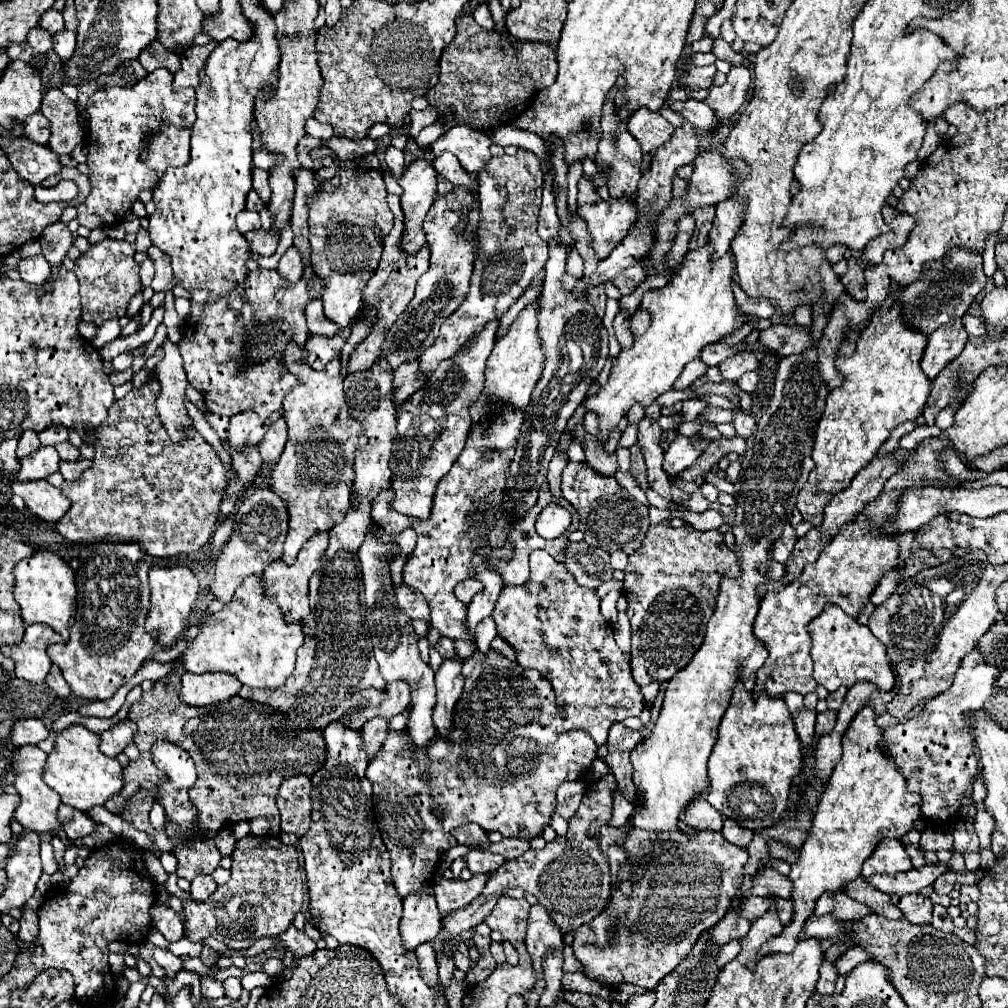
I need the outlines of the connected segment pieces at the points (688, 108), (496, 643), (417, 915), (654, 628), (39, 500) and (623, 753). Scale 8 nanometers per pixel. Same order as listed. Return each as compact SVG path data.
M685 100L685 102L671 102L669 108L677 114L681 114L693 128L697 130L709 130L715 122L713 110L699 100Z
M495 638L493 642L491 642L491 648L495 648L497 652L503 652L509 660L517 660L517 654L515 654L515 650L511 650L511 646L509 646L509 642L505 642L503 638Z
M423 884L419 892L413 892L403 900L403 918L401 918L401 936L409 950L415 950L419 944L429 942L441 930L441 916L435 904L435 894L429 884Z
M669 520L653 524L643 540L643 546L629 556L625 570L623 590L629 602L627 616L631 620L631 674L639 686L651 682L667 682L681 668L689 664L705 638L705 628L715 608L715 596L719 594L719 576L739 576L739 564L735 554L725 546L723 534L717 530L699 532L691 526L675 528Z
M31 480L31 482L15 482L13 494L19 494L27 508L47 522L57 522L69 508L71 500L67 500L61 488L51 486L47 480Z
M621 722L613 724L611 730L609 730L609 740L607 740L607 746L609 746L609 754L605 756L605 762L609 764L615 780L617 780L617 788L619 792L635 806L637 804L637 796L639 796L639 790L635 790L633 786L633 768L631 768L631 762L629 762L629 754L635 750L635 746L641 742L641 734L637 730L631 730L631 728L625 728Z

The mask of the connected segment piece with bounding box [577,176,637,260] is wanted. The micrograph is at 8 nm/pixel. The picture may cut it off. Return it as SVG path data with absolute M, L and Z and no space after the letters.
M583 176L579 180L579 198L577 198L577 214L587 222L587 230L591 234L591 246L595 250L595 258L597 260L605 260L611 250L627 236L633 220L637 218L637 208L633 204L633 200L629 198L611 198L611 200L603 200L597 190L593 188L593 184L589 184L589 180Z

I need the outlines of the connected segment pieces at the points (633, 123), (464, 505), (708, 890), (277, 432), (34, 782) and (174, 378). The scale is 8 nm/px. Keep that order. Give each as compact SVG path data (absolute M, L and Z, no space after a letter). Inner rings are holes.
M639 108L627 122L627 130L643 148L643 164L641 172L647 172L651 166L651 158L655 156L657 148L671 140L675 128L661 116L661 112L651 112L649 108Z
M501 406L497 410L499 416L495 416L489 424L487 430L483 428L473 428L469 432L465 450L461 452L461 456L457 458L457 462L453 464L451 472L439 482L437 486L437 494L435 494L435 502L433 502L433 512L431 518L427 520L409 520L409 516L391 512L389 504L395 498L393 490L383 490L375 496L373 500L373 522L389 535L398 535L406 528L414 528L417 530L417 546L415 550L409 554L405 568L403 568L403 580L405 584L409 584L411 588L419 590L431 608L431 622L433 626L449 638L467 638L471 642L475 642L475 636L467 636L467 628L463 628L463 620L467 616L465 606L455 598L453 588L473 576L473 566L471 566L471 558L475 556L479 546L499 546L503 544L503 540L511 540L515 544L515 556L511 562L495 562L499 574L503 576L507 586L519 586L523 584L523 580L529 578L529 554L533 550L545 550L549 552L557 562L563 562L563 552L565 552L565 544L567 544L567 536L569 532L561 534L557 540L545 540L535 532L535 520L539 516L539 512L555 502L559 506L563 506L565 510L571 512L573 520L569 526L573 526L573 530L577 530L579 524L579 516L575 512L575 508L561 500L555 498L549 492L549 484L543 486L543 490L539 492L539 500L537 504L531 508L531 512L519 520L519 522L507 522L501 510L501 502L503 502L503 488L505 488L505 474L509 470L511 458L515 454L515 444L517 444L517 436L519 436L519 428L523 422L523 410L515 410L511 406Z
M629 828L625 848L629 852L629 868L619 876L619 880L633 880L633 892L631 896L623 896L621 892L613 892L609 898L609 904L603 914L599 914L595 920L579 926L573 930L573 952L575 958L583 964L583 974L591 976L591 980L599 980L599 984L617 988L617 984L635 984L643 986L647 990L653 990L659 980L671 972L687 952L691 952L693 944L701 936L701 932L715 926L729 910L731 898L737 892L737 888L743 882L743 866L747 862L747 850L731 846L721 832L679 832L677 834L677 848L671 848L669 852L655 854L649 860L647 870L635 872L635 848L647 848L655 846L657 842L667 842L667 832L647 832L639 828ZM611 918L619 918L619 924L615 926L617 938L615 944L609 942L609 924Z
M279 418L269 426L267 434L259 442L259 452L261 452L263 462L275 464L285 448L285 442L287 442L287 424L283 418Z
M21 746L15 750L13 754L13 770L15 770L15 788L17 788L17 794L21 798L17 810L15 810L15 820L25 828L25 830L35 830L39 834L45 834L45 832L59 832L59 836L65 836L59 820L57 820L57 808L61 804L59 800L59 794L53 792L45 782L43 782L43 768L45 768L45 760L47 760L47 754L39 748L39 746Z
M165 338L161 346L163 346L163 358L155 366L155 378L161 382L161 392L157 396L157 412L161 416L167 434L175 442L181 442L183 440L181 428L193 426L193 420L189 418L183 402L185 388L189 382L183 370L183 360L177 344Z

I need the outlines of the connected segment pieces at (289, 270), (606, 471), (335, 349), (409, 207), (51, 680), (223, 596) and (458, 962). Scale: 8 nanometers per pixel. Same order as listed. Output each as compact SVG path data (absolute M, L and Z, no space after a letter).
M291 246L279 260L277 272L281 274L283 284L295 284L301 274L303 274L303 262L301 262L301 254L295 246Z
M577 426L575 438L579 438L583 442L585 456L587 456L585 462L591 466L591 470L599 472L601 476L615 476L615 472L617 472L617 456L615 454L607 454L603 450L603 446L585 432L583 426Z
M351 324L343 328L339 334L335 334L333 338L311 334L305 342L307 356L303 358L303 362L315 370L323 370L327 362L331 362L333 358L341 358L341 348L347 342L349 334L351 334Z
M425 148L425 158L411 162L407 166L407 172L403 172L403 176L399 178L399 184L403 188L401 208L405 216L403 240L399 246L405 254L415 254L425 244L423 222L429 208L433 206L437 190L437 172L431 166L431 160L431 148Z
M57 664L51 666L51 670L49 670L49 674L47 674L47 684L49 684L49 686L57 692L57 696L63 698L63 700L67 700L67 698L71 696L71 688L69 688L69 684L65 682L65 678L63 678L63 674L61 674L61 670L59 670Z
M261 488L261 490L253 490L247 494L247 498L239 506L239 512L235 514L233 536L223 546L223 550L217 558L215 578L207 588L215 600L229 602L235 594L237 584L243 578L247 578L251 574L261 574L273 560L283 556L283 542L287 536L287 520L289 520L287 506L273 490Z
M457 944L455 948L455 954L453 954L453 960L455 960L455 968L461 970L461 972L469 972L473 966L471 958L469 958L469 952L467 952L467 946L465 944Z

